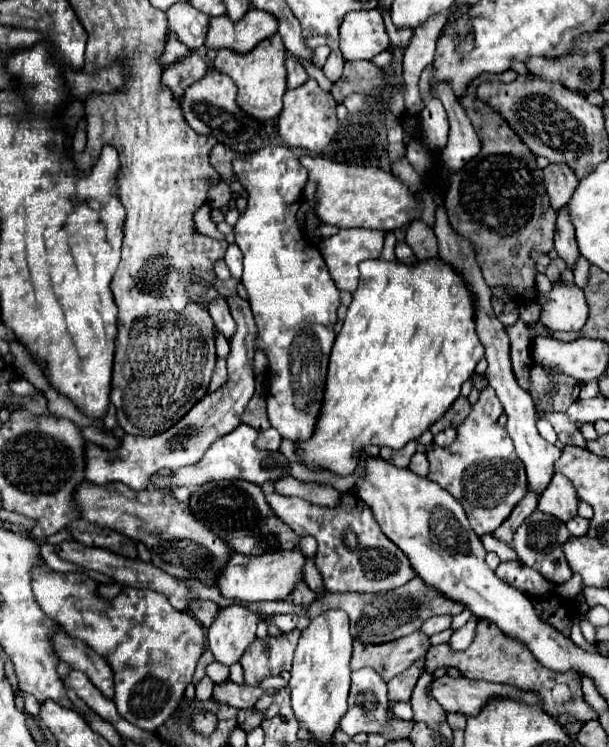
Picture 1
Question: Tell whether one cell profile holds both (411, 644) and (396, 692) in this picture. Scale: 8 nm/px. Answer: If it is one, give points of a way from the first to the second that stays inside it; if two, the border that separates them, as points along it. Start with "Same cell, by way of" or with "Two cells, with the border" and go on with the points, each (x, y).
Two cells, with the border (387, 682), (396, 675), (407, 671), (408, 667), (411, 667), (416, 661), (425, 658)

